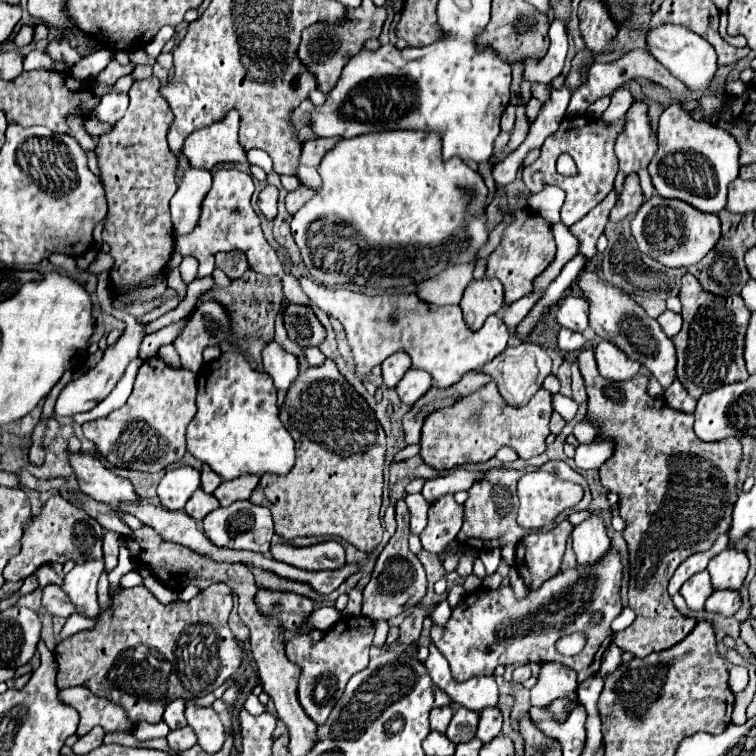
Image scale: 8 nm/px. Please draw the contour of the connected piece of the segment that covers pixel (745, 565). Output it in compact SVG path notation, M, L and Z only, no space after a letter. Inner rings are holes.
M723 550L709 562L707 570L715 590L739 590L749 572L749 558L743 550Z

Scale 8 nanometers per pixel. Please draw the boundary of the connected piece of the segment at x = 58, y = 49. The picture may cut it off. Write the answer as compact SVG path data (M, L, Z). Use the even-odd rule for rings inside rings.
M55 38L53 42L49 42L47 54L49 54L53 60L67 62L67 64L71 64L71 66L75 66L75 64L81 60L79 52L71 46L71 42L69 42L67 38Z

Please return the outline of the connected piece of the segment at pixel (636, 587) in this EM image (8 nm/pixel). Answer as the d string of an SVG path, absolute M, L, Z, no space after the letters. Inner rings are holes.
M587 348L577 358L581 374L587 386L587 414L585 420L595 426L597 440L613 440L613 456L599 468L601 484L619 494L619 516L625 520L623 538L629 548L629 564L631 564L631 580L629 580L629 608L637 614L635 622L615 634L613 642L619 644L621 650L631 652L637 658L645 658L653 652L661 652L663 648L671 648L681 642L697 624L695 618L687 618L677 612L669 594L667 582L669 576L677 570L677 566L691 554L705 552L713 546L717 536L727 534L731 528L731 514L737 502L737 478L739 464L743 460L739 438L729 438L721 442L703 442L693 432L693 414L677 412L663 398L653 398L647 390L649 378L637 374L627 382L611 382L605 380L597 372L593 350Z

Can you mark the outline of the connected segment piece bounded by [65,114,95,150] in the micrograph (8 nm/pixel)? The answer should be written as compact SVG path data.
M69 114L65 120L67 120L69 134L81 144L81 148L83 150L93 150L95 148L95 138L89 136L89 132L85 130L85 118L81 114Z

